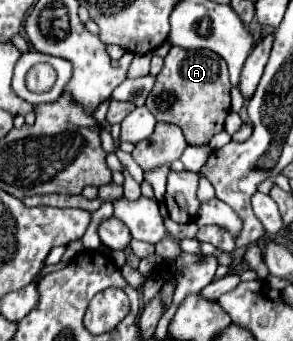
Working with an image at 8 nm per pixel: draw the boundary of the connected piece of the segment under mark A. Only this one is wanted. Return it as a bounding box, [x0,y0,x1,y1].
[146,46,230,144]

